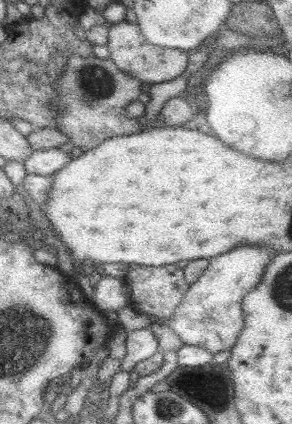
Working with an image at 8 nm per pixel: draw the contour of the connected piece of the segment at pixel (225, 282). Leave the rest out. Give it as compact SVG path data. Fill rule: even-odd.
M240 246L226 254L212 257L202 276L189 285L184 299L174 309L174 315L170 319L159 319L159 322L170 326L182 338L184 345L200 346L212 354L231 350L244 327L242 299L260 284L264 269L274 255L274 252L260 246Z

